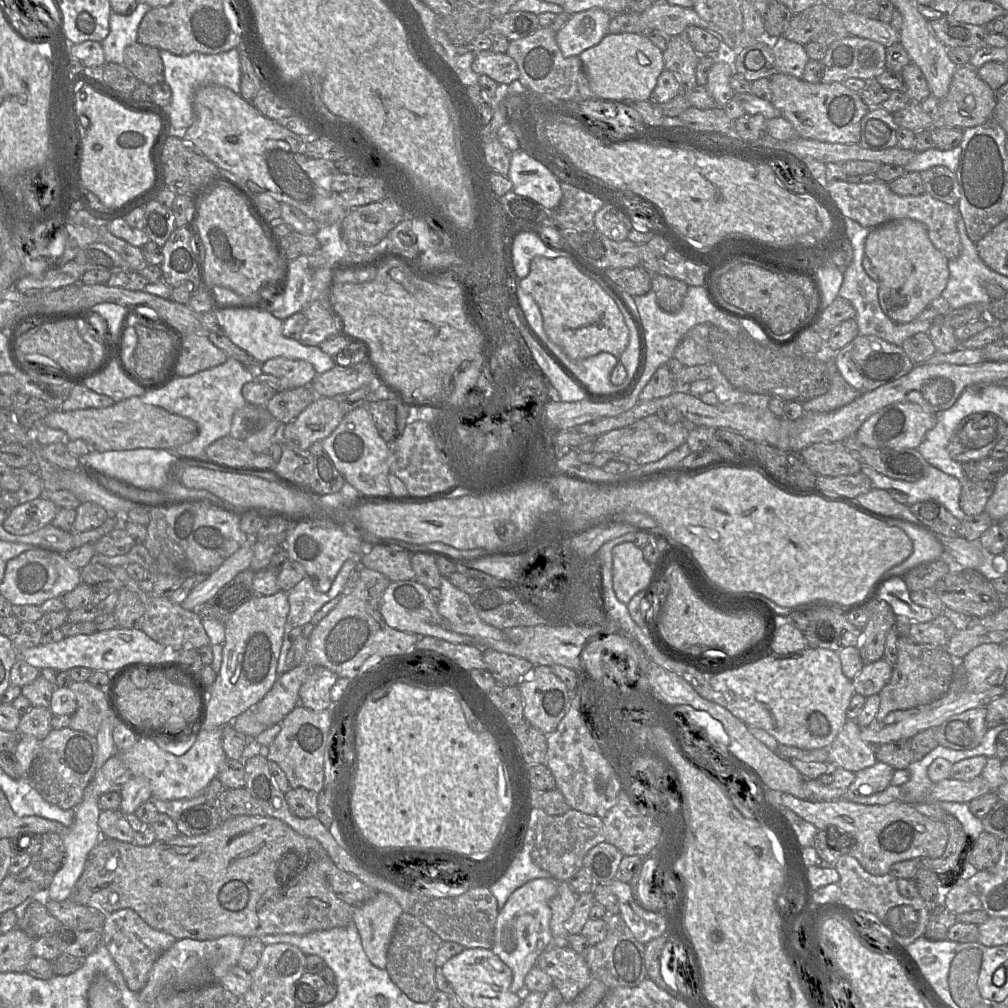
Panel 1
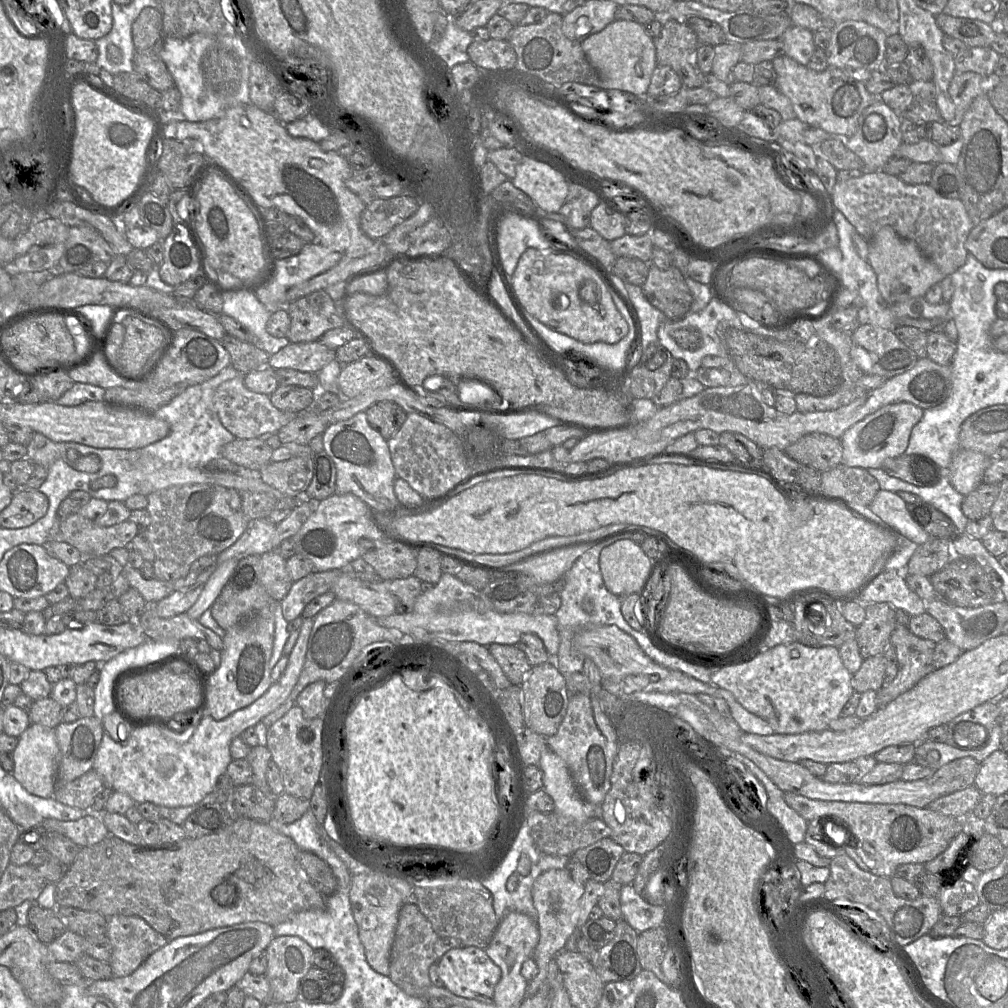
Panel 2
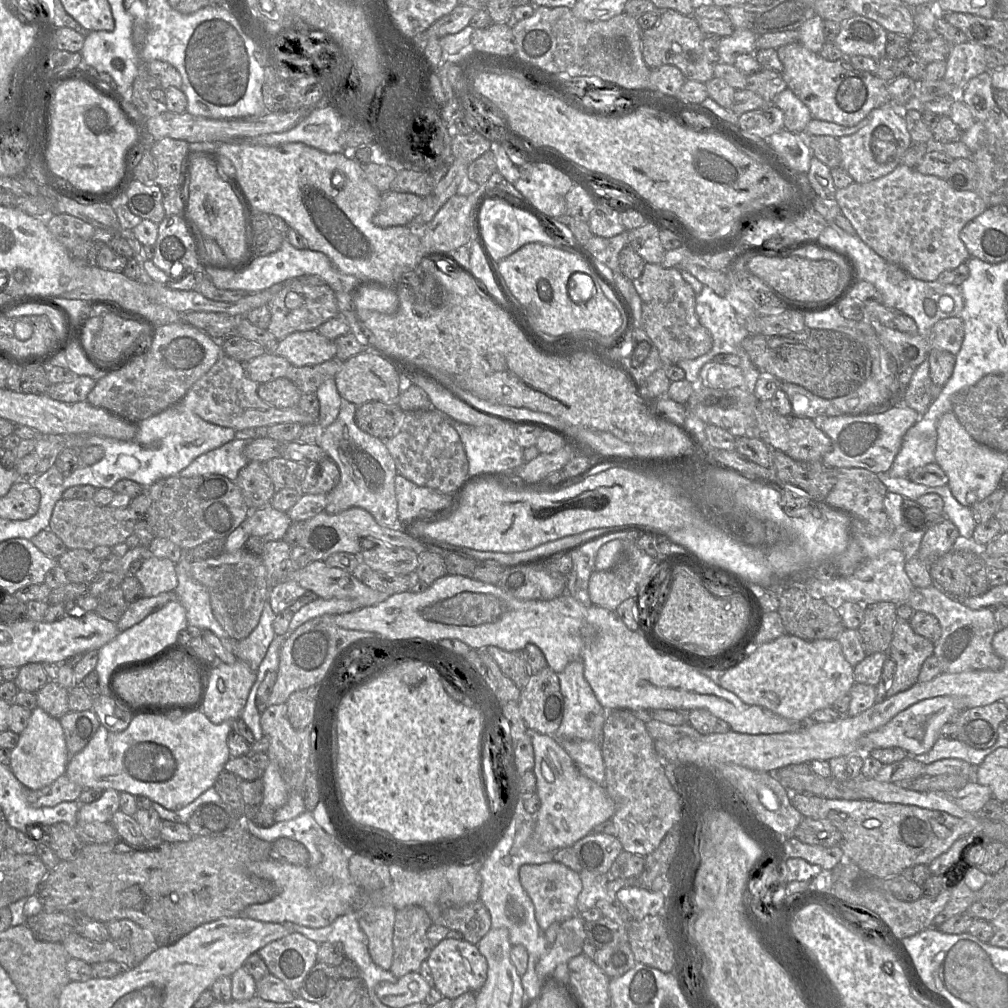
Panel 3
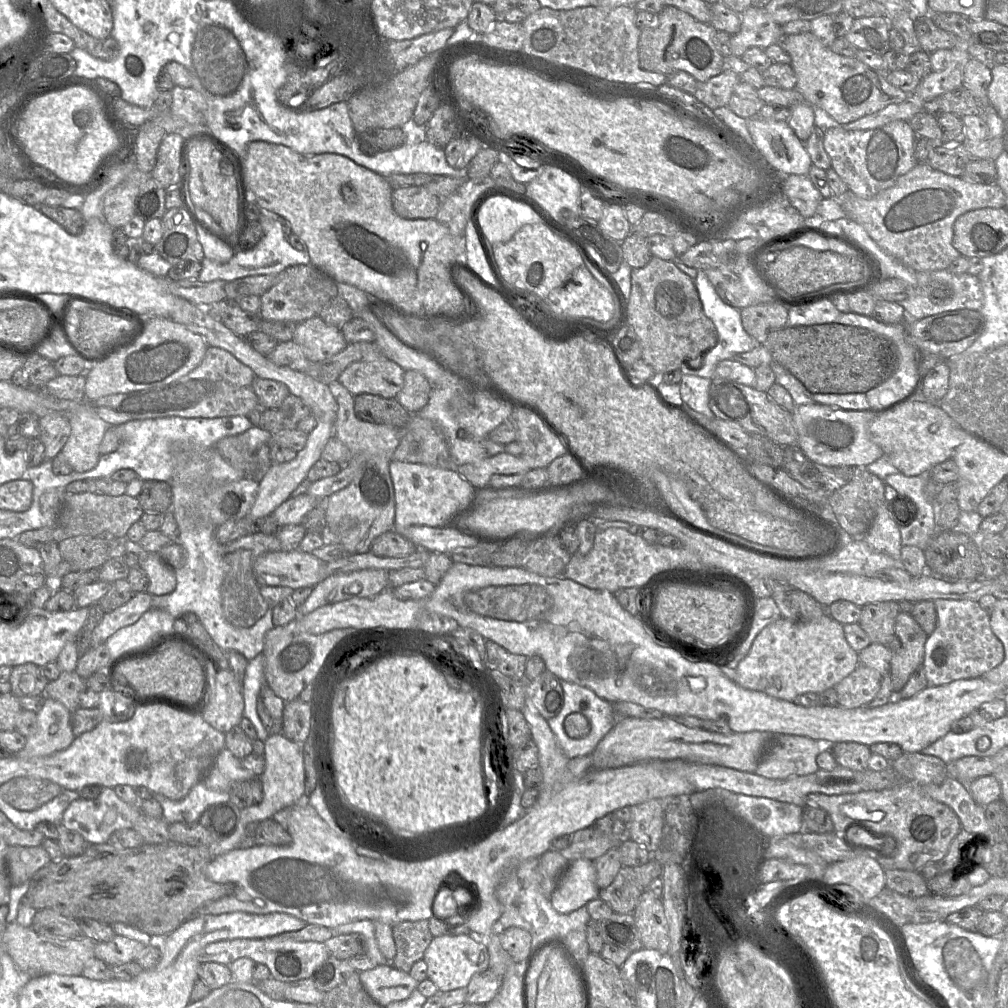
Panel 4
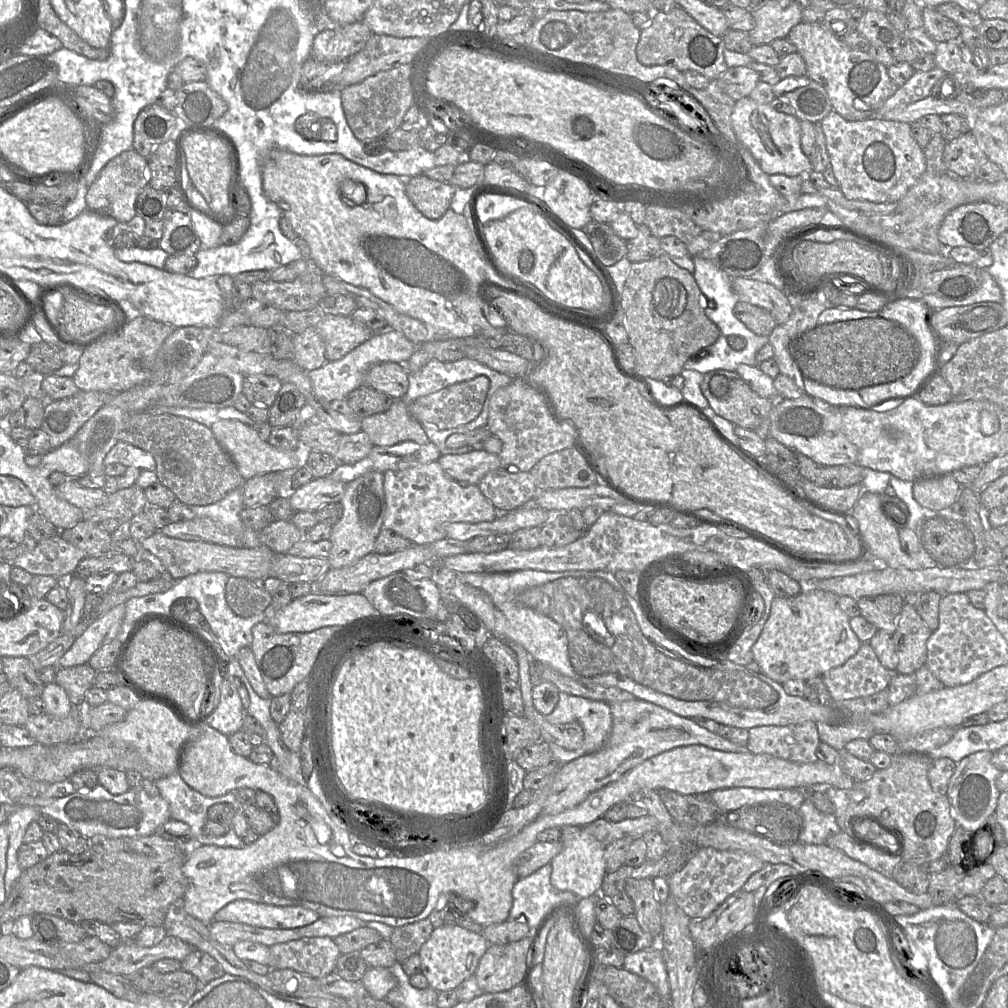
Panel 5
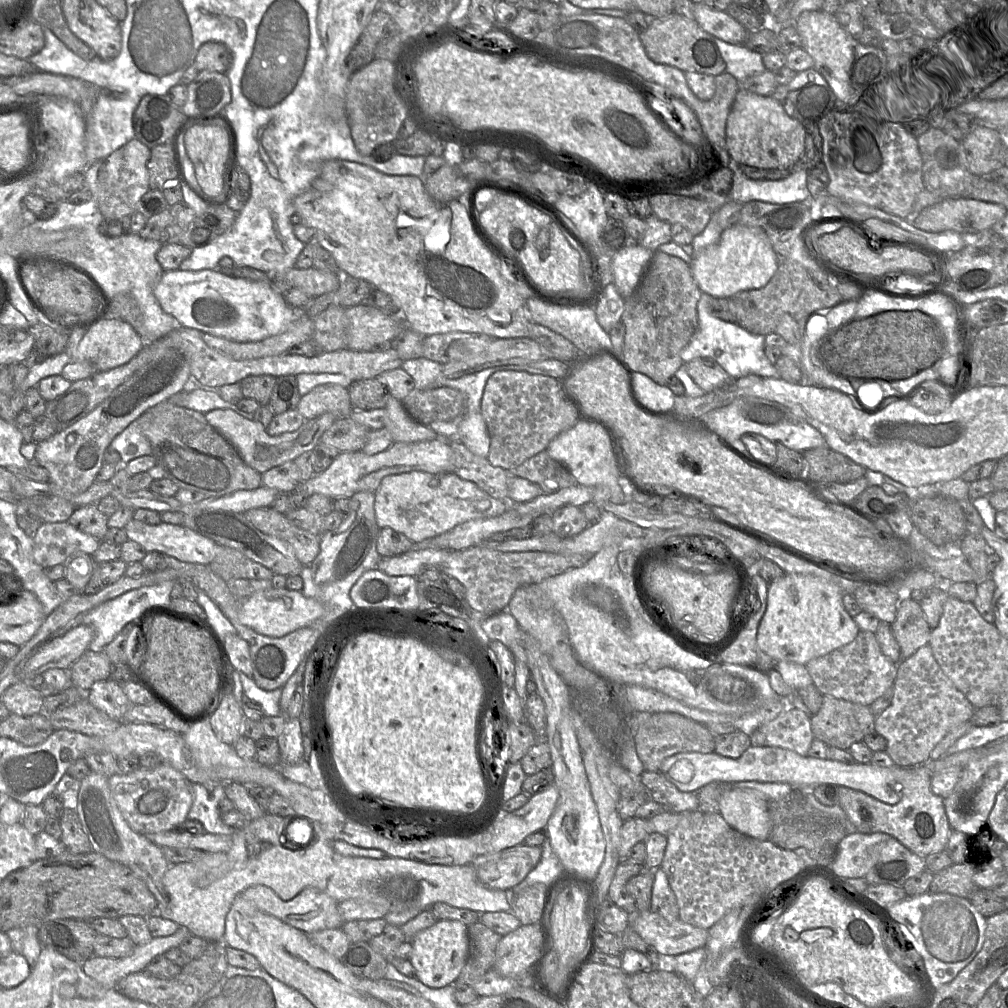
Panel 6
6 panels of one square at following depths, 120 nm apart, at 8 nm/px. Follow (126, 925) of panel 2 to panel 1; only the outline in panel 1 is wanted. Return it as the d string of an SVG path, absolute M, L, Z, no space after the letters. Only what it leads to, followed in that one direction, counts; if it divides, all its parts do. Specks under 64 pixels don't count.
M130 908L107 914L101 933L102 943L122 972L128 988L137 993L146 985L155 962L177 941L171 934L152 928Z

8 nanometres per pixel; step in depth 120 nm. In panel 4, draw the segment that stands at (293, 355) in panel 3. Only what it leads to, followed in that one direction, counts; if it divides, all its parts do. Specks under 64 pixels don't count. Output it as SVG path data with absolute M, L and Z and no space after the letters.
M315 316L298 324L293 341L303 350L310 362L326 360L348 345L341 328Z

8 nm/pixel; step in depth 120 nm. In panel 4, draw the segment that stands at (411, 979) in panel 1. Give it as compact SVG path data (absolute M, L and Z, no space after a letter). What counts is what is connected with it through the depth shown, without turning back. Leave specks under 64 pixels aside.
M428 920L401 922L392 926L392 933L396 955L389 963L409 973L413 964L423 959L424 952L433 939L429 922Z

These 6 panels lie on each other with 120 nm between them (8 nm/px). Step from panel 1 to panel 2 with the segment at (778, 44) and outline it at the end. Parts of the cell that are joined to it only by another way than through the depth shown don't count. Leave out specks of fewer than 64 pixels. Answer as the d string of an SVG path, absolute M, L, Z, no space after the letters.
M791 26L779 38L783 44L783 54L802 65L808 65L816 50L814 33L806 28Z

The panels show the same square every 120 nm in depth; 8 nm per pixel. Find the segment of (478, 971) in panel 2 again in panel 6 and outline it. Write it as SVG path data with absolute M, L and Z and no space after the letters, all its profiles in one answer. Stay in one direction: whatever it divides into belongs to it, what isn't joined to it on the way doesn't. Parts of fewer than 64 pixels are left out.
M438 920L434 925L418 932L410 941L409 961L419 981L430 988L442 988L453 984L469 956L468 926L457 920Z

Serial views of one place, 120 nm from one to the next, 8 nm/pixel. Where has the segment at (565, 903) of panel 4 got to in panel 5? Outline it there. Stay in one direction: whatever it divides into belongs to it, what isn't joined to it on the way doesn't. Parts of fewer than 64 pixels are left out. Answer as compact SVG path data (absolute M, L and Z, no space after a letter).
M566 826L561 828L562 850L551 860L551 884L561 892L571 892L577 898L598 895L607 874L604 860L605 847L583 827Z

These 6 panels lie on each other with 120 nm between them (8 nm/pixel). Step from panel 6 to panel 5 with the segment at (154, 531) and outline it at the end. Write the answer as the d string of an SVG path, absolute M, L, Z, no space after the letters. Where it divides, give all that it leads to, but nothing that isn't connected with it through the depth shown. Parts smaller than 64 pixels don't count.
M158 531L141 540L140 544L161 561L164 571L174 580L180 580L198 572L223 572L228 576L255 581L271 576L271 565L275 555L265 545L255 548L233 548L200 540L170 538Z

